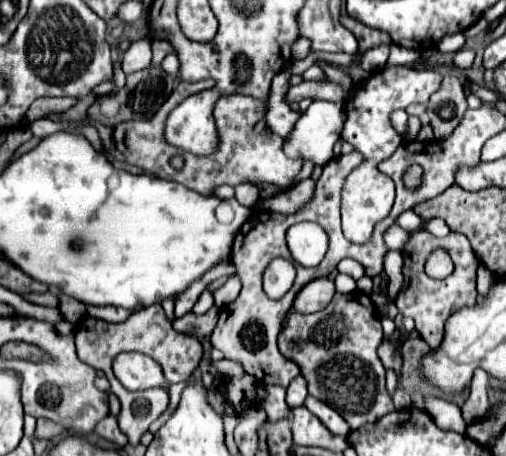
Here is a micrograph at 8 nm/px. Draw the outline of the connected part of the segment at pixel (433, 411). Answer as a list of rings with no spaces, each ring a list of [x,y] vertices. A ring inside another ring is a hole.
[[[427,395],[427,413],[441,429],[457,431],[457,433],[465,433],[467,429],[467,423],[461,417],[461,409],[451,401],[443,401],[439,397]]]

